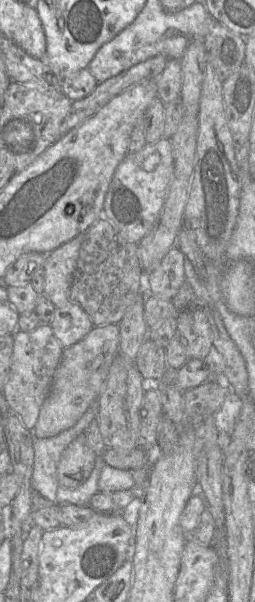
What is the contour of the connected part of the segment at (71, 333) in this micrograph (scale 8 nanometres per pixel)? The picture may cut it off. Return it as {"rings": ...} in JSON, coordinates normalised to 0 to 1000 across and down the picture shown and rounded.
{"rings":[[[282,500],[220,513],[196,540],[251,580],[318,566],[369,543],[329,513]]]}

